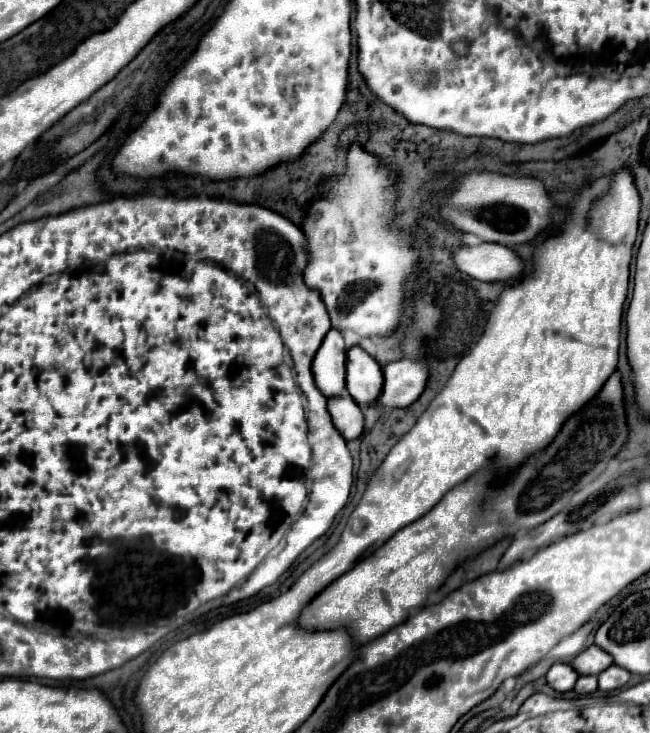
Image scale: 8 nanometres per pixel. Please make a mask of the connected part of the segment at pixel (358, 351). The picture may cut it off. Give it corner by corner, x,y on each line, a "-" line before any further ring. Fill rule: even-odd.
360,346
348,350
346,388
360,406
372,406
382,392
382,368

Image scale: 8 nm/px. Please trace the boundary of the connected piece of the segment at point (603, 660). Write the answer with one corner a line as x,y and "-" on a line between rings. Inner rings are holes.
592,644
582,654
578,654
570,664
578,674
600,674
608,666
612,666
612,656
604,652
600,646

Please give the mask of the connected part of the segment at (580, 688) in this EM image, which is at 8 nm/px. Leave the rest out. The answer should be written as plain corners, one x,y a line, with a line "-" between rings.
580,676
574,690
578,694
592,694
598,690
598,678
596,676

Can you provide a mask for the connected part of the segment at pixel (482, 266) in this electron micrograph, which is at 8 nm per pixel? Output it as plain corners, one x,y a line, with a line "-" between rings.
500,244
462,246
454,252
454,262
460,272
482,282
506,282
520,278
524,272
522,258

